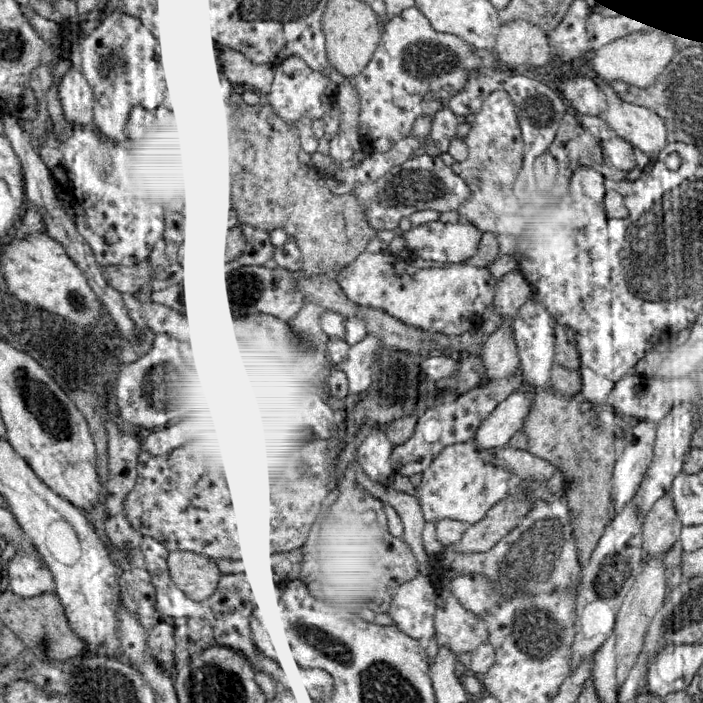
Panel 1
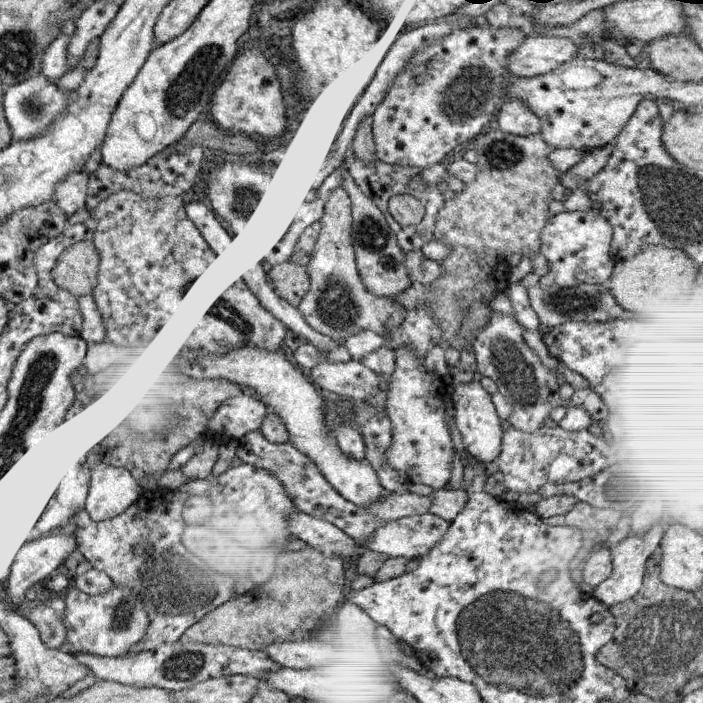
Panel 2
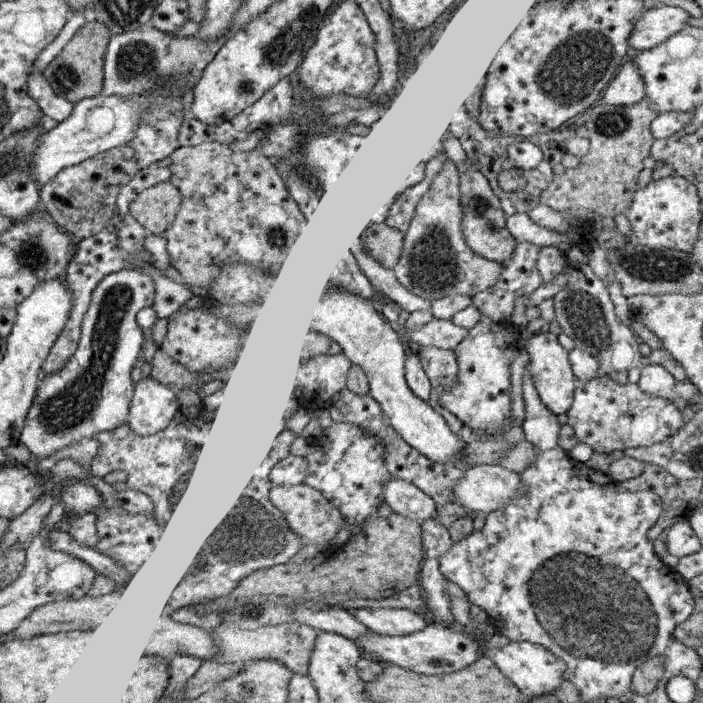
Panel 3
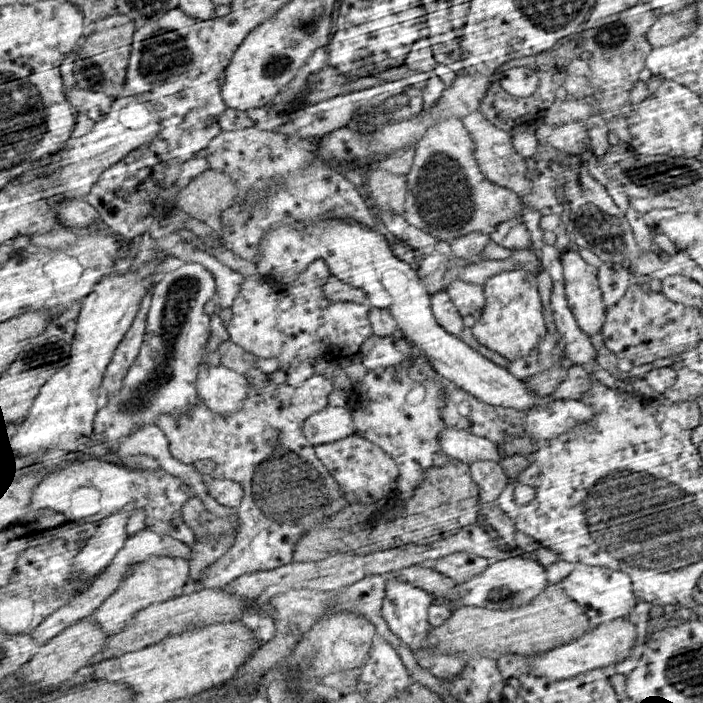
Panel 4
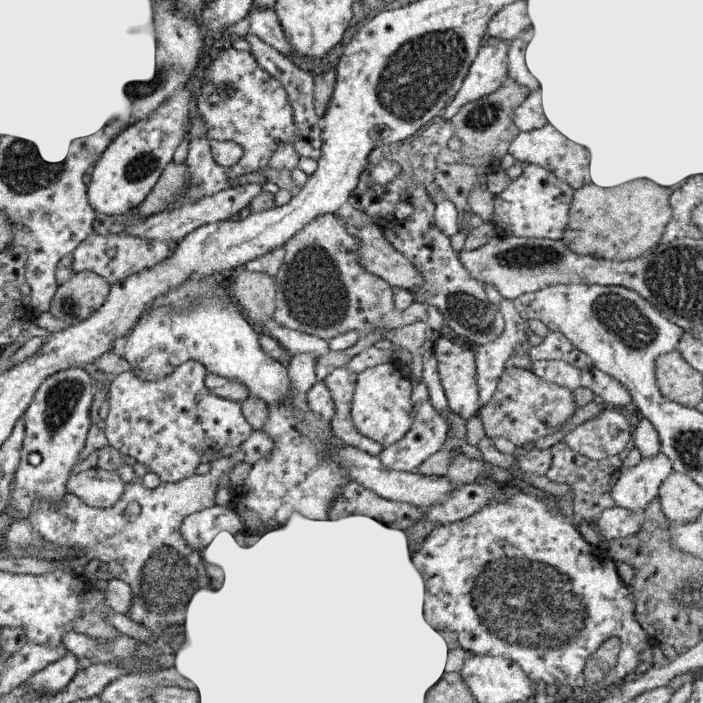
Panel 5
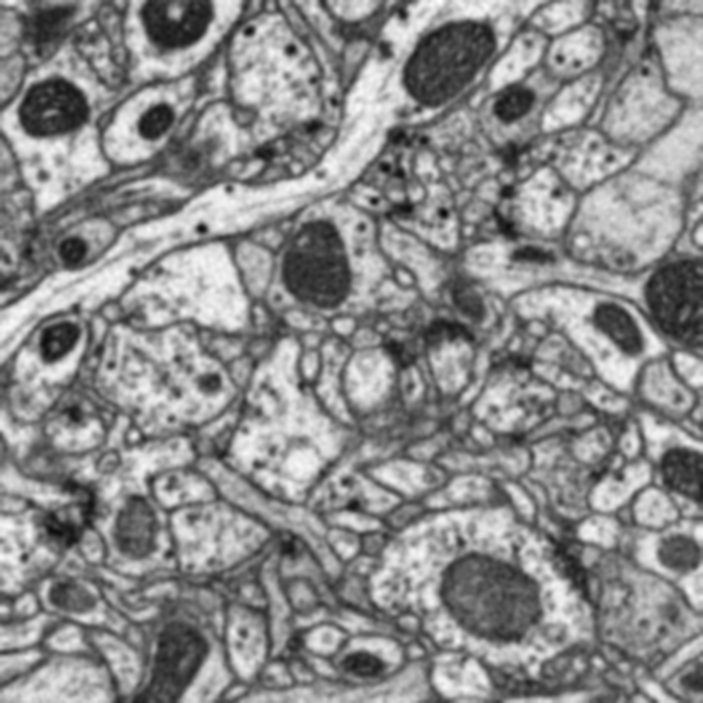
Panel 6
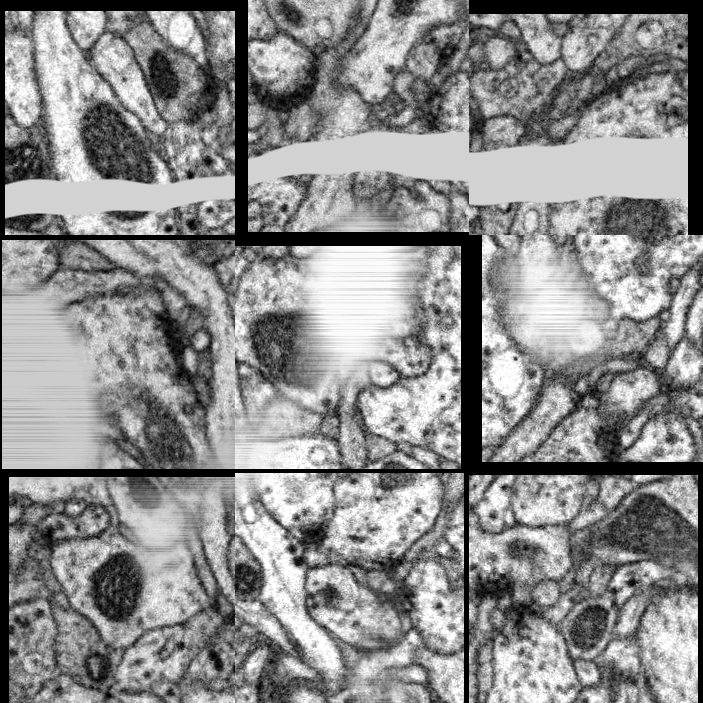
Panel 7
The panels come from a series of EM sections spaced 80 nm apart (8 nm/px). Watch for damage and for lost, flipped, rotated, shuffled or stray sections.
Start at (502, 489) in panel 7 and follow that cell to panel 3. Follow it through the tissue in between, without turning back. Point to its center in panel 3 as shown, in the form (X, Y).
(292, 471)

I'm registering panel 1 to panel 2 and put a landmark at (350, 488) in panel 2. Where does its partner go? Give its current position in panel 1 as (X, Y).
(474, 376)

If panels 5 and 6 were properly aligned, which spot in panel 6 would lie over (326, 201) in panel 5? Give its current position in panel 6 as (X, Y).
(340, 175)

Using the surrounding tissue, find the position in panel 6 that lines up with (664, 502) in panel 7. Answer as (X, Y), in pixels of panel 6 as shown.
(207, 657)

